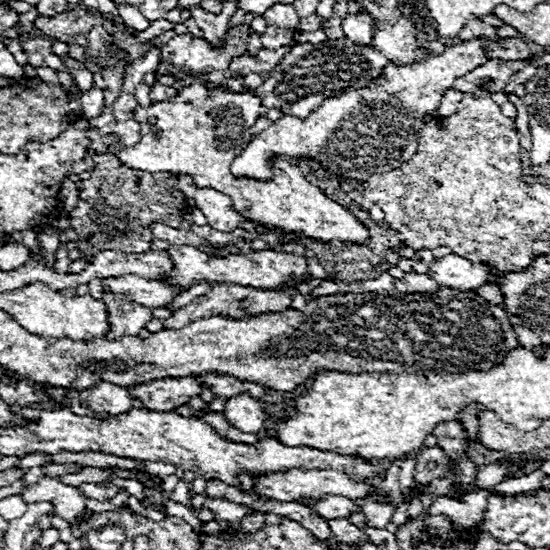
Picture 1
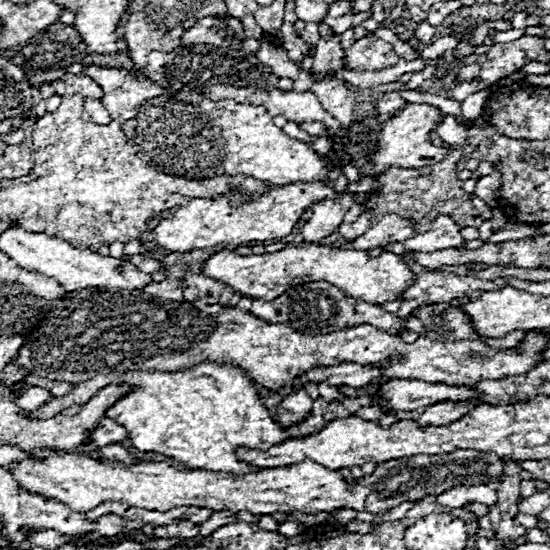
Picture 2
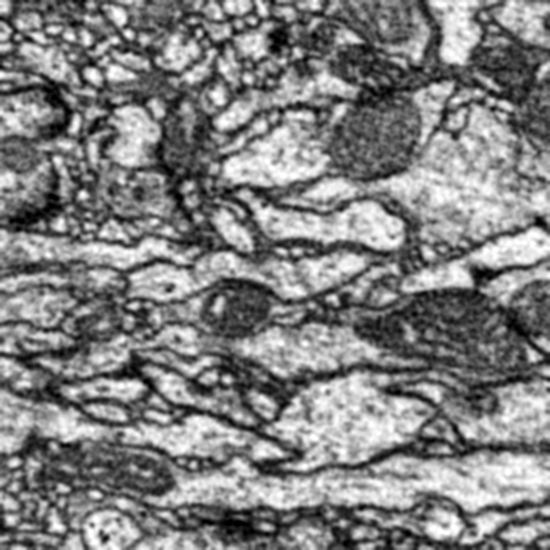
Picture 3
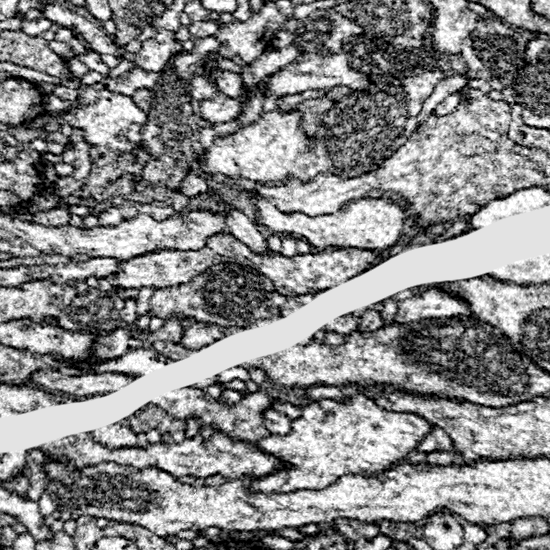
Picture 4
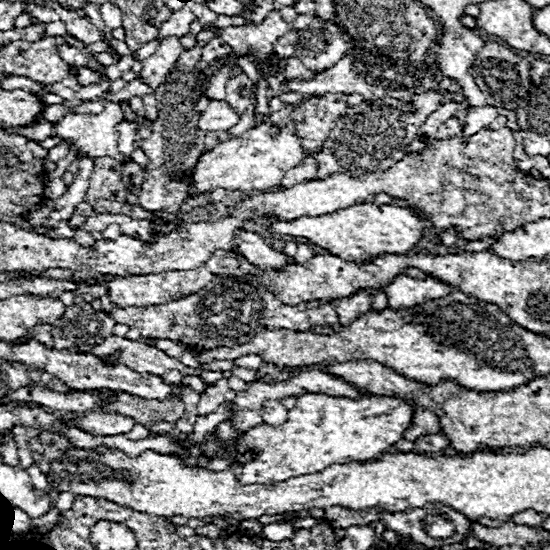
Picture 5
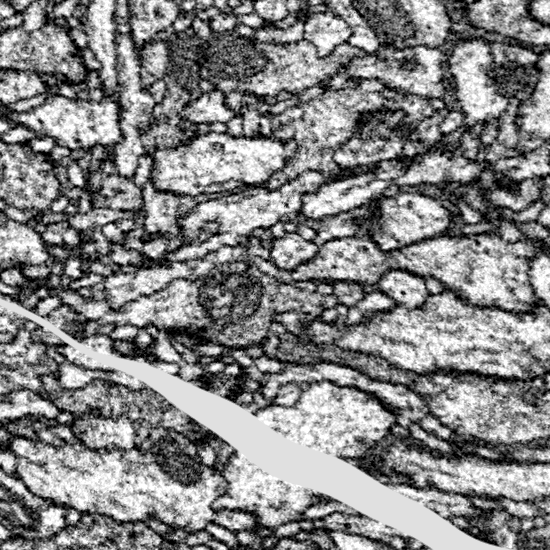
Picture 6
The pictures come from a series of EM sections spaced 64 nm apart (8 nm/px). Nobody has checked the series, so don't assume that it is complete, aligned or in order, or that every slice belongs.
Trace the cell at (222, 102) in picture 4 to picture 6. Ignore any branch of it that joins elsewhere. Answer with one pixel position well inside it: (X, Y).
(210, 108)

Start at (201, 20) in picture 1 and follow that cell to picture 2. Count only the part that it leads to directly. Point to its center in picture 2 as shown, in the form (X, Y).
(328, 57)

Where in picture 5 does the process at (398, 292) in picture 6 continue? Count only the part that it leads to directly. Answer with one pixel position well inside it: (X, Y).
(404, 291)

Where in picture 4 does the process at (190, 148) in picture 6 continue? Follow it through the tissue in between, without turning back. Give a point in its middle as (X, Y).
(362, 133)

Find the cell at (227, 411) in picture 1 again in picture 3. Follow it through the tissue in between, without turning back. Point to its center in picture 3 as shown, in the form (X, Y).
(264, 404)

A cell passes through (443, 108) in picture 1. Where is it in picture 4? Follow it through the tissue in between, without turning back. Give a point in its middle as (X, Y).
(451, 103)

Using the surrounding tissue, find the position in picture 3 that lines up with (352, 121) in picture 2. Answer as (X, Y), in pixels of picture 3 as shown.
(200, 122)

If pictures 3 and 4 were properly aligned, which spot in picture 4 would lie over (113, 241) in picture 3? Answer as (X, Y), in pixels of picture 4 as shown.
(112, 228)

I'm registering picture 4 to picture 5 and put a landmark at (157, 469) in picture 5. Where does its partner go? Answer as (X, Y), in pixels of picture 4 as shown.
(159, 485)

